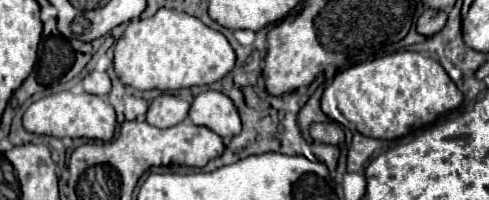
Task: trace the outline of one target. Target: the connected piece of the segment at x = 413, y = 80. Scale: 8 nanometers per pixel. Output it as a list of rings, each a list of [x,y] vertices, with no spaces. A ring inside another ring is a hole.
[[[403,50],[339,72],[334,77],[334,81],[324,89],[322,111],[330,119],[338,121],[342,127],[362,133],[366,137],[398,139],[398,137],[404,137],[410,131],[434,121],[438,115],[456,109],[462,103],[462,99],[464,99],[464,95],[458,91],[458,87],[446,75],[444,67],[438,61],[424,57],[416,51]]]

